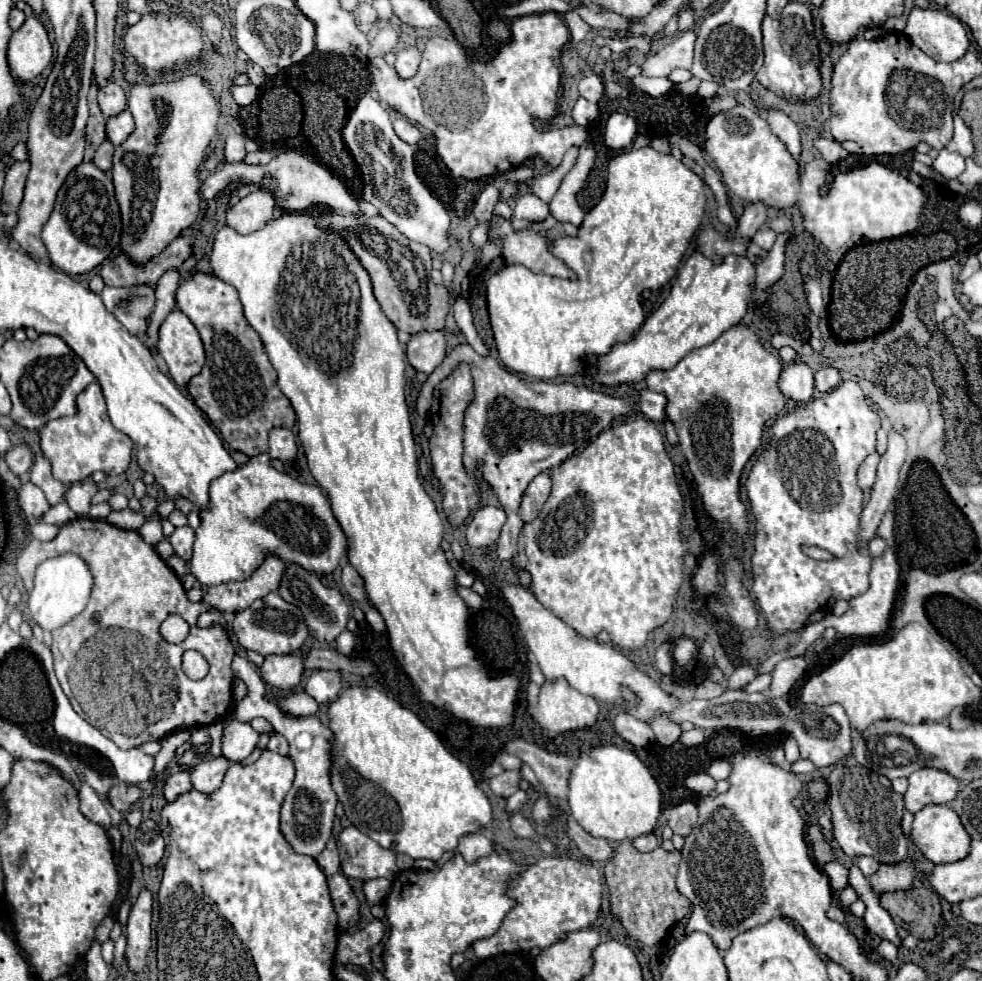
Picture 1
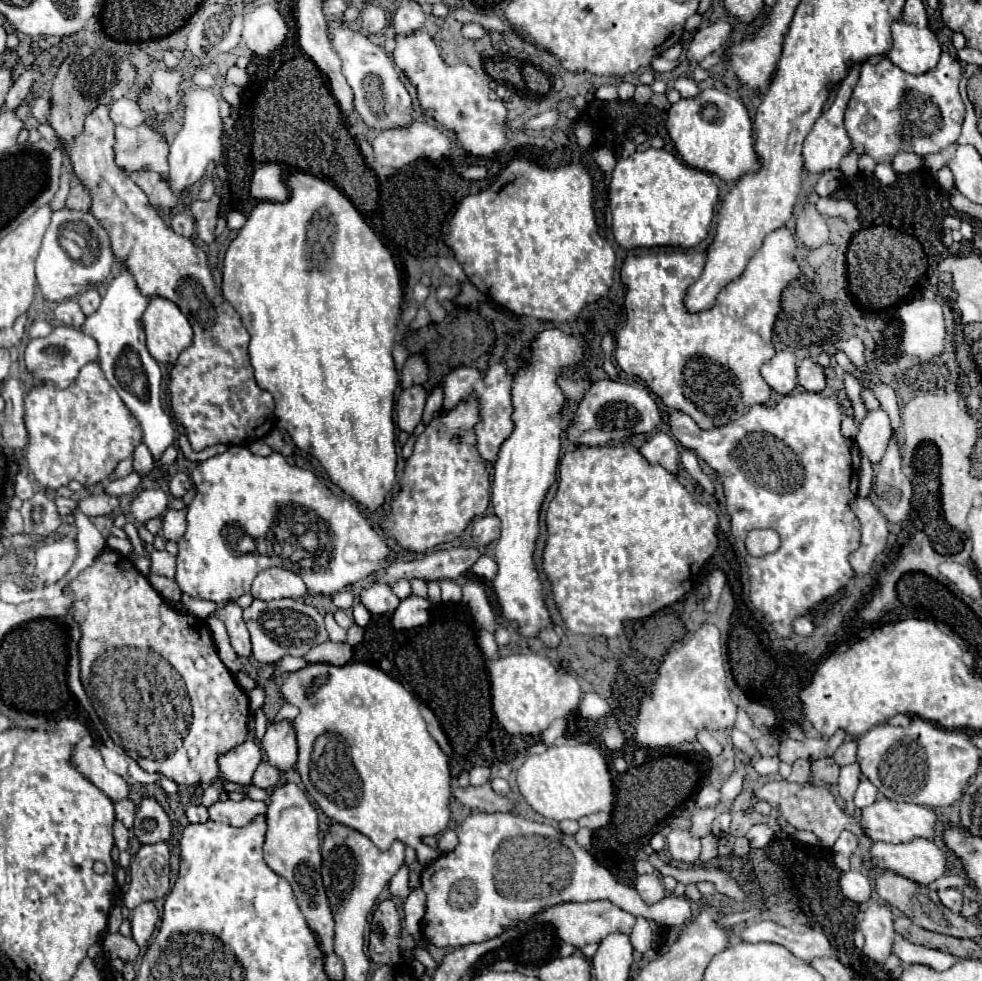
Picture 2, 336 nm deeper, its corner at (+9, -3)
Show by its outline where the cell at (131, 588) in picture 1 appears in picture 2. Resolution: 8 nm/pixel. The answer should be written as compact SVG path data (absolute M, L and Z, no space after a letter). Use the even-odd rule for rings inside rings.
M104 549L90 567L68 581L66 589L72 595L70 615L82 627L80 681L110 739L148 773L160 773L178 785L214 783L218 753L230 751L248 735L250 703L220 661L210 627L172 607L132 561L114 549Z

